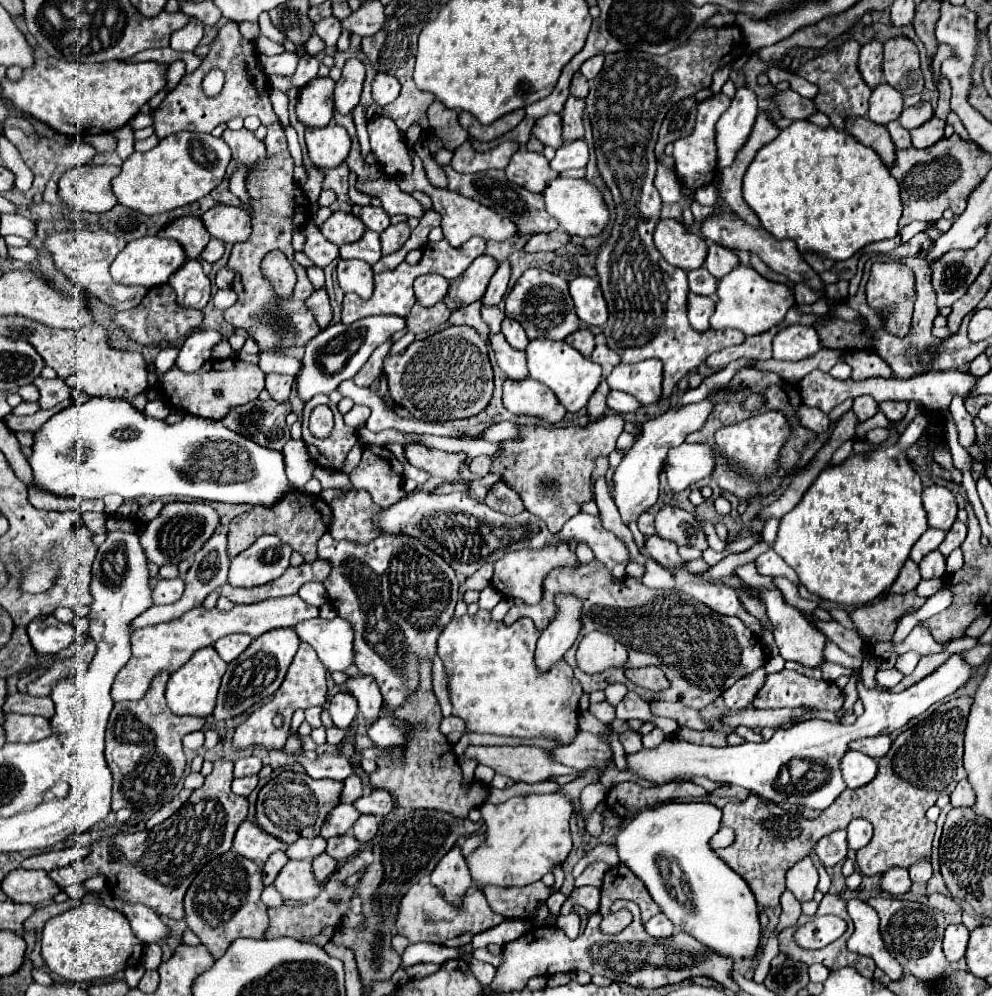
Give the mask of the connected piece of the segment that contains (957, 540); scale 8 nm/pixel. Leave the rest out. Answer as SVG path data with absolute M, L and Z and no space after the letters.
M955 522L953 524L953 528L947 532L947 536L945 536L945 540L941 542L941 546L939 546L939 552L943 554L943 556L949 556L955 548L959 548L961 544L963 544L963 540L965 540L965 536L967 536L967 526L963 524L963 522Z

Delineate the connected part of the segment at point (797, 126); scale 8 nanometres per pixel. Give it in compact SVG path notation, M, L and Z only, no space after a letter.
M795 120L791 126L787 126L785 130L779 132L779 136L769 142L767 146L763 146L757 156L753 158L753 162L749 164L747 172L745 172L745 178L743 178L743 198L745 202L749 204L749 208L757 214L761 226L771 232L775 238L783 240L783 238L791 238L795 240L797 248L801 254L805 252L815 252L815 254L821 254L821 256L827 256L831 260L847 260L851 258L857 250L861 250L863 246L871 244L871 242L877 242L877 240L885 240L885 238L895 238L897 232L899 232L899 218L901 218L901 198L899 198L899 184L897 180L891 176L889 168L879 160L879 156L871 150L871 148L865 148L863 144L859 144L853 136L849 136L847 132L843 130L837 130L833 126L827 126L827 128L821 128L821 126L815 126L811 122L805 122L805 120Z

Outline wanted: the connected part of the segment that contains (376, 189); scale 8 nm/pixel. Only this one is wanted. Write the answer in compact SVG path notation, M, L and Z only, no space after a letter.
M377 178L377 180L367 180L367 182L355 182L355 188L371 198L379 198L383 210L389 216L395 214L405 214L405 216L423 216L423 208L421 204L407 192L399 190L397 182L393 178Z

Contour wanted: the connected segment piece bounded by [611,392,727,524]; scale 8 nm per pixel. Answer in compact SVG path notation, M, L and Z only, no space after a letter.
M719 392L713 398L705 398L699 404L689 404L689 406L683 406L679 410L669 408L663 416L659 416L659 418L649 420L649 422L643 424L641 438L633 444L633 448L627 450L625 458L621 460L621 464L617 466L617 470L613 474L613 492L611 492L611 498L613 498L613 502L615 502L615 506L617 506L619 514L621 514L623 524L635 522L643 512L647 512L657 502L657 496L659 496L659 474L663 470L667 452L671 448L683 444L687 434L699 430L705 424L707 416L711 414L713 406L725 394L727 392Z

